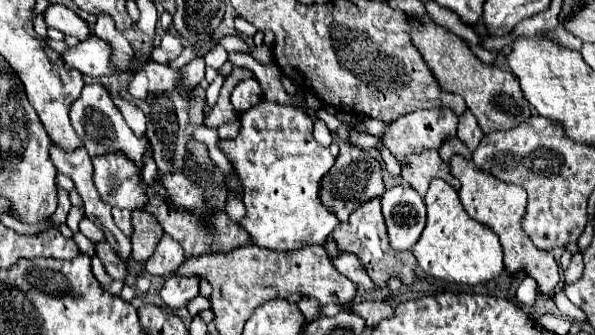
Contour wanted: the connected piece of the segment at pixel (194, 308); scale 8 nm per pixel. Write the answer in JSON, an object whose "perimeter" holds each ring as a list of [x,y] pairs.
{"perimeter":[[[196,297],[196,299],[192,299],[188,305],[188,313],[190,313],[190,317],[196,317],[200,311],[204,311],[204,309],[210,309],[210,303],[204,299],[204,297]]]}

